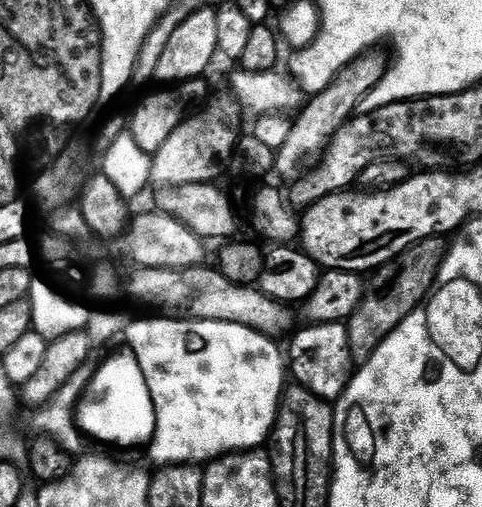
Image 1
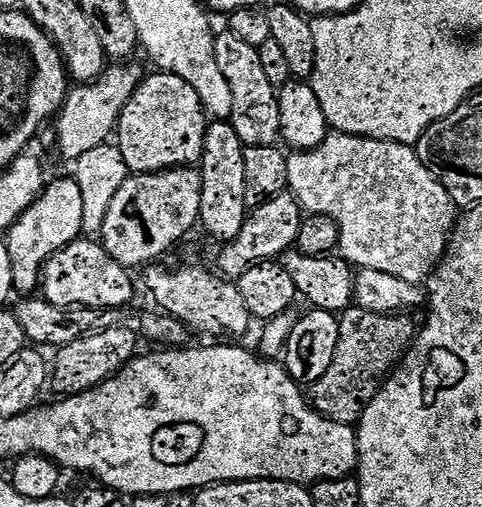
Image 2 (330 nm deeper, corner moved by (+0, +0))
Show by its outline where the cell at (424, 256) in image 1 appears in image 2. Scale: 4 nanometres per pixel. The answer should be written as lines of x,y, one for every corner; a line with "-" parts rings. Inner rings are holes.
351,306
339,313
338,350
330,370
318,382
310,385
310,403
316,411
339,424
355,425
372,394
382,381
399,365
413,339
413,329
403,324
399,315
374,313

